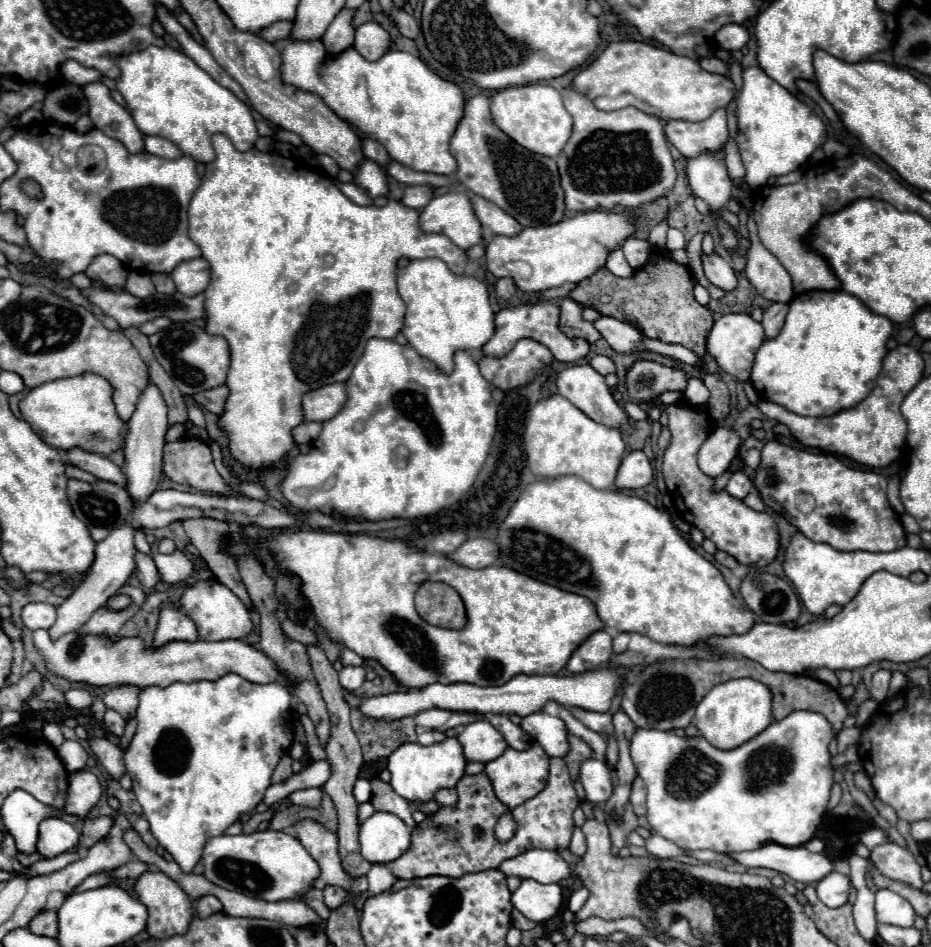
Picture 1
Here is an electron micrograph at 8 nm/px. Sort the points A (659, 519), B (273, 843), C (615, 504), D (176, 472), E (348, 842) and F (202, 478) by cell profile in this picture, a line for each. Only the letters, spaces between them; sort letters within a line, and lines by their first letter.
A C
B
D F
E

